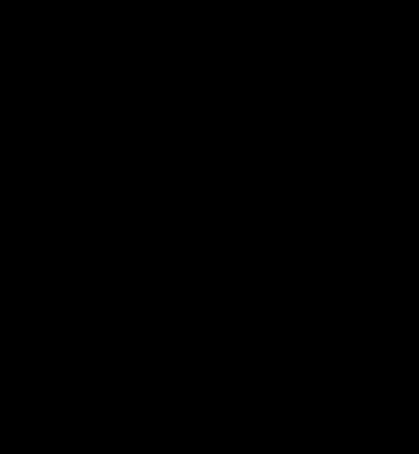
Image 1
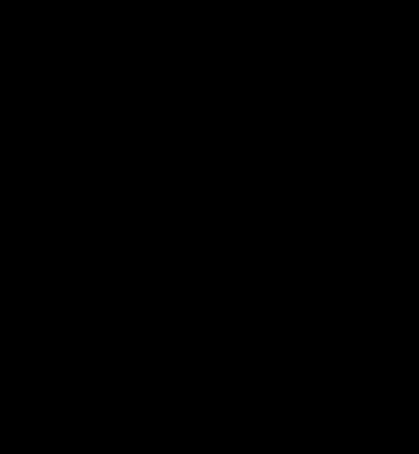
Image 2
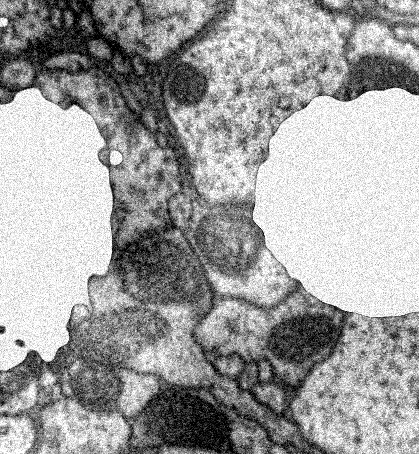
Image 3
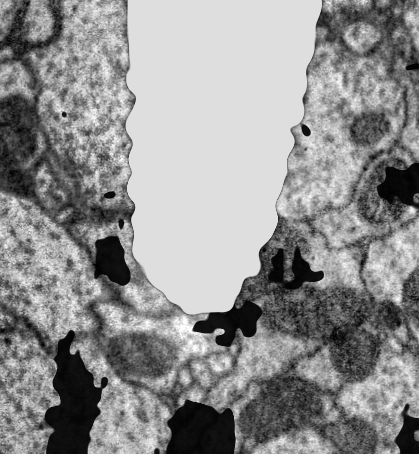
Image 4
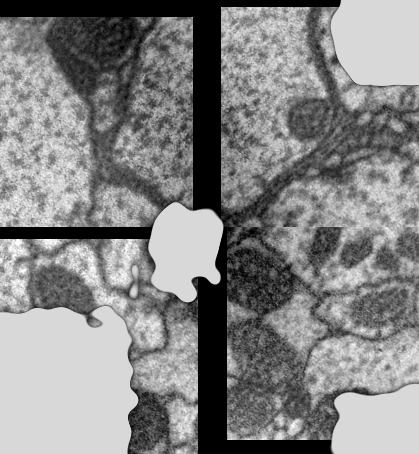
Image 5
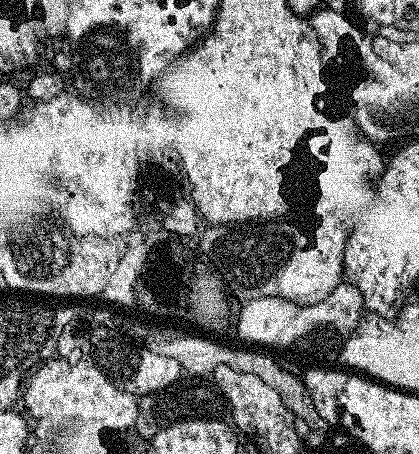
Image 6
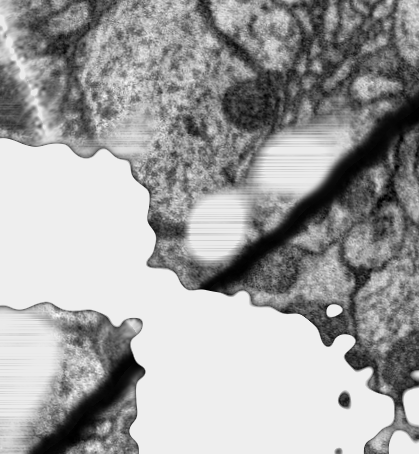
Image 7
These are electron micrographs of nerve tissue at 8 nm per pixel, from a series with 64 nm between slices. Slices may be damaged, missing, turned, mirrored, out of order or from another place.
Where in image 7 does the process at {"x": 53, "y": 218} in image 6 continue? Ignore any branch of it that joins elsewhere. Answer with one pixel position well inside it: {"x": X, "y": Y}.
{"x": 367, "y": 248}

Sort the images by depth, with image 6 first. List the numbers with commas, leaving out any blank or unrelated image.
6, 4, 3, 5, 7

